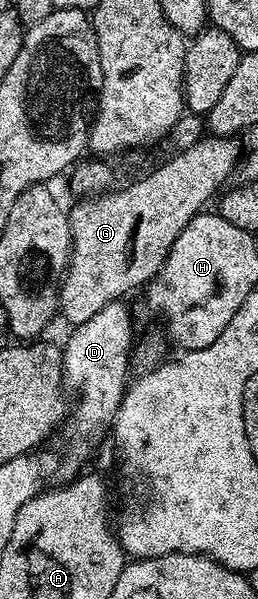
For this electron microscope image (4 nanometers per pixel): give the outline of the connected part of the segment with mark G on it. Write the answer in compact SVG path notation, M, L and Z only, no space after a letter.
M204 135L195 145L176 151L172 160L153 169L144 180L102 195L88 195L78 201L80 204L69 208L67 221L71 227L71 263L59 286L59 312L68 320L68 325L89 322L89 318L93 318L97 310L105 310L105 306L122 301L126 292L131 292L142 284L143 287L150 285L155 275L162 270L173 242L177 242L177 234L181 234L181 230L189 226L192 218L210 205L207 203L210 202L211 195L213 200L234 172L236 175L241 164L241 144L237 141L239 140L235 136Z

